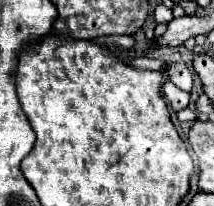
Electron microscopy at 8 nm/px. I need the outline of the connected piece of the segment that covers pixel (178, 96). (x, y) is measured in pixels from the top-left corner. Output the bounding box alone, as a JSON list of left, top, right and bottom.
[163,80,191,112]

